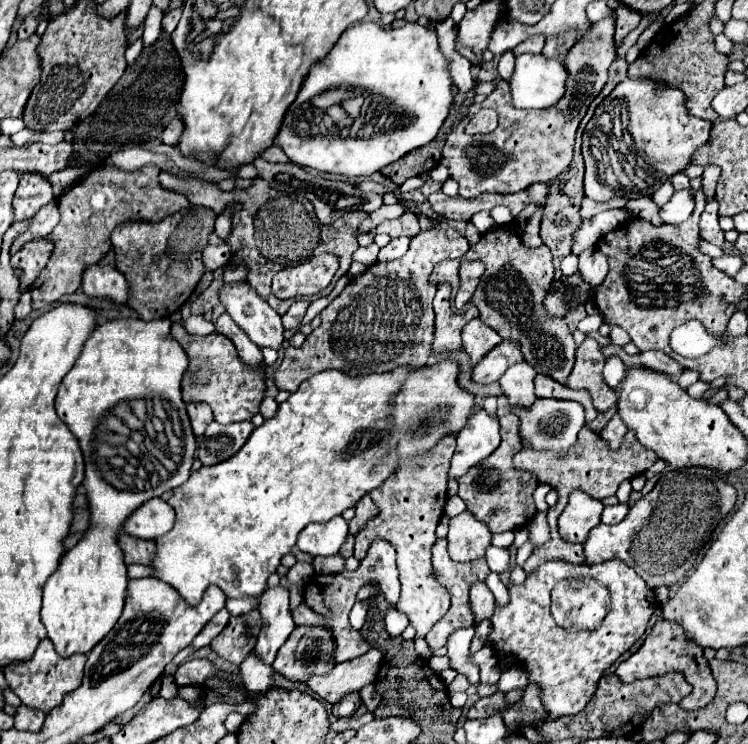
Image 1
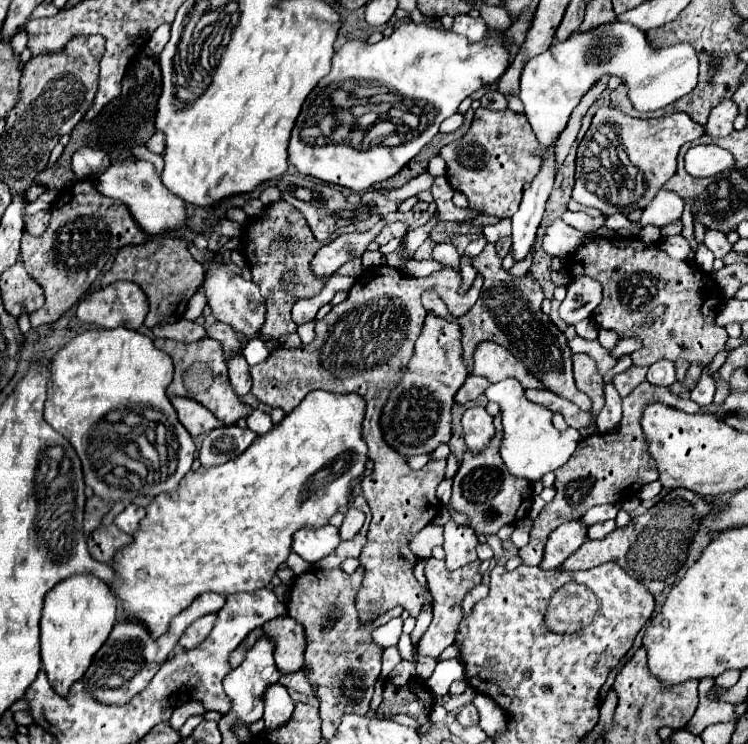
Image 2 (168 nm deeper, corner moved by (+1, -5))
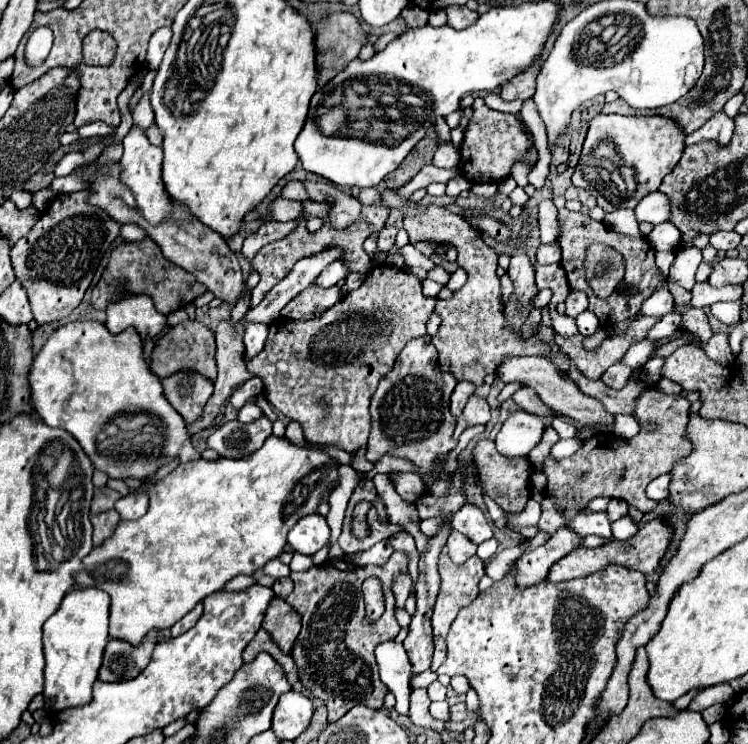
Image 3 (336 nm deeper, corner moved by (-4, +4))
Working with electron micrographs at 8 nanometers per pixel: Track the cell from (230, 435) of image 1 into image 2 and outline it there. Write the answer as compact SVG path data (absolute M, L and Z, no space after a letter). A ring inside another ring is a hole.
M237 425L215 427L203 439L203 445L199 449L199 461L203 467L221 465L221 463L241 455L253 443L255 437L257 437L257 433L253 433L247 427L237 427Z

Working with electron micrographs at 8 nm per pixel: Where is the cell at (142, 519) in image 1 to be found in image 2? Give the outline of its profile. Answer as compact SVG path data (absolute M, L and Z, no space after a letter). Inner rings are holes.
M131 503L131 505L125 507L123 513L119 513L119 515L115 517L115 525L117 525L121 531L125 531L125 533L135 535L135 533L139 531L139 523L141 523L143 517L145 517L145 509L139 507L139 505L135 505L135 503Z

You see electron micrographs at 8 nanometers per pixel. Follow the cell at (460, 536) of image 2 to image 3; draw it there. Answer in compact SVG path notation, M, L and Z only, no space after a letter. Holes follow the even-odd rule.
M452 530L446 546L448 546L448 556L452 558L454 564L464 564L472 554L476 554L476 546L456 530Z

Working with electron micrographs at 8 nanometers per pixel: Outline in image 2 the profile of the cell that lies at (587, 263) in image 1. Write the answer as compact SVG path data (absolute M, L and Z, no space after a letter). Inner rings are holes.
M581 275L569 283L567 297L559 307L559 315L565 323L575 325L581 319L589 317L601 299L601 283L589 275Z

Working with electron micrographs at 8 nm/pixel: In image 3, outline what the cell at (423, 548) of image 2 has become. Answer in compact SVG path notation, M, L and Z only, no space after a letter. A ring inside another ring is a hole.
M394 552L384 566L356 566L344 560L332 560L326 562L326 566L314 566L306 572L290 574L294 590L286 602L302 616L302 630L292 646L292 658L298 666L300 682L312 692L314 698L324 700L330 722L342 718L356 704L382 708L388 688L376 672L374 648L384 640L392 640L400 630L394 618L390 582L396 572L404 572L406 568L406 556ZM366 578L378 578L384 594L384 614L374 622L368 622L364 614L360 588Z

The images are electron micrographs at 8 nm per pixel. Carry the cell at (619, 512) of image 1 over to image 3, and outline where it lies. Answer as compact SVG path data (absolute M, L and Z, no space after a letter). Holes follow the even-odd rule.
M584 508L572 520L566 520L564 528L574 530L580 538L586 538L590 534L612 538L610 522L606 518L606 512L586 512L586 508Z

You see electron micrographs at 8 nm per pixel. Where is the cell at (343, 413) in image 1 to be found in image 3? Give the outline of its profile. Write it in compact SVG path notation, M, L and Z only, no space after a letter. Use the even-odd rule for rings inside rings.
M270 436L264 446L260 450L256 450L252 456L248 458L240 458L240 460L228 460L222 458L218 462L208 462L208 460L196 460L196 462L186 462L180 464L174 472L170 472L166 478L162 478L160 482L156 482L150 488L150 508L148 512L140 518L140 520L120 520L118 528L114 528L112 536L108 540L104 540L104 544L94 546L92 552L82 560L82 570L74 572L74 586L76 588L102 588L108 596L110 596L110 638L114 640L124 640L132 646L138 646L140 640L150 632L150 630L164 630L164 628L172 628L182 616L186 616L186 612L192 610L192 606L196 606L198 602L202 602L206 596L220 592L224 588L224 584L228 580L232 580L238 574L256 574L262 570L262 566L276 558L278 554L282 554L284 546L286 546L286 536L288 530L296 524L296 520L300 520L302 516L314 514L318 508L318 502L322 498L322 492L328 488L328 484L332 484L338 478L338 462L332 460L326 452L322 450L310 450L310 448L298 448L294 444L290 444L286 438L276 438Z

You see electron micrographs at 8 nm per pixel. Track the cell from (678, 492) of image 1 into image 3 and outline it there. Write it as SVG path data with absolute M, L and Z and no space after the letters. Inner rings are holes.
M654 518L650 522L644 524L644 528L640 528L630 540L610 540L608 544L600 546L600 548L576 548L572 550L570 554L566 554L564 558L560 558L552 568L550 568L550 574L546 576L546 580L550 582L562 582L562 580L572 580L572 578L584 578L584 576L590 576L594 572L600 572L604 570L606 566L610 564L618 564L618 566L624 566L624 568L630 568L630 570L638 570L642 574L652 574L660 568L660 558L664 556L668 544L670 544L670 528L664 520L660 518Z

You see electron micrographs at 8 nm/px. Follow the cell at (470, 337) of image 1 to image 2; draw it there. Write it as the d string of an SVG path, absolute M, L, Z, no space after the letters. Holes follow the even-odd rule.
M481 341L473 351L473 375L483 375L489 381L497 383L507 377L515 377L523 383L525 389L541 389L539 381L531 377L531 373L525 369L525 365L513 357L511 351L505 347L493 343L493 341Z

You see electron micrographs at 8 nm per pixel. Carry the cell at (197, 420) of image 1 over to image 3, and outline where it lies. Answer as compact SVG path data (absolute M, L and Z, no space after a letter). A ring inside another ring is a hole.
M180 370L160 380L164 398L174 406L174 410L184 418L184 422L194 422L200 418L206 402L212 396L214 384L198 372Z

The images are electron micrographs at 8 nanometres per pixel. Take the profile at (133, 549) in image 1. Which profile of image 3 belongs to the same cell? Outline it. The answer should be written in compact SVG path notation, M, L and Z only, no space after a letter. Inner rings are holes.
M108 510L108 512L102 512L102 514L90 516L90 520L92 520L92 526L94 526L94 546L98 546L100 542L104 542L108 538L108 534L112 534L120 516L118 516L116 510Z

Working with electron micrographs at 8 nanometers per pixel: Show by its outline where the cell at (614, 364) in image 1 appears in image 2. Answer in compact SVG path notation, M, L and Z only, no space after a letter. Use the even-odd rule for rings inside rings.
M605 383L605 407L595 417L595 425L601 433L611 433L619 427L621 421L621 397L613 383Z

